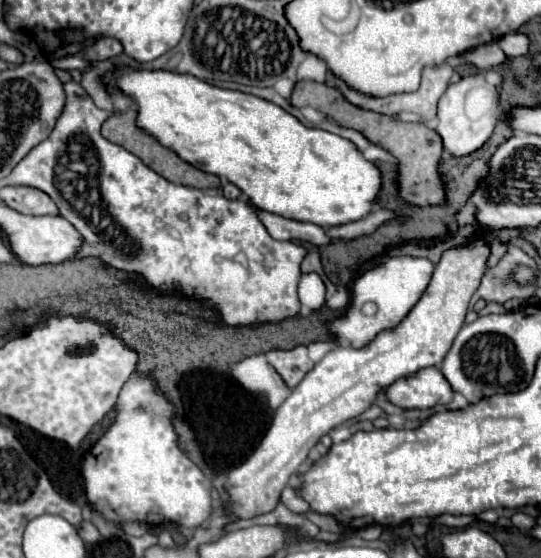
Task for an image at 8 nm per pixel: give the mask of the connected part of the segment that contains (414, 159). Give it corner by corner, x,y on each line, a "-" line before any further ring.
298,81
290,95
290,103
294,107
310,105
310,107
322,111
328,119
336,121
342,127
360,131
370,143
374,143
374,145
386,149
390,155
394,155
398,161
398,195
404,203
424,207
424,205
436,205
436,203
444,201
444,185
442,185
442,179
436,169
438,161
440,161
440,153
442,153
442,139
438,137
436,131
428,129
422,123
400,123
386,115
358,109
358,107
350,105
336,89
332,89
324,83
314,83
314,81

